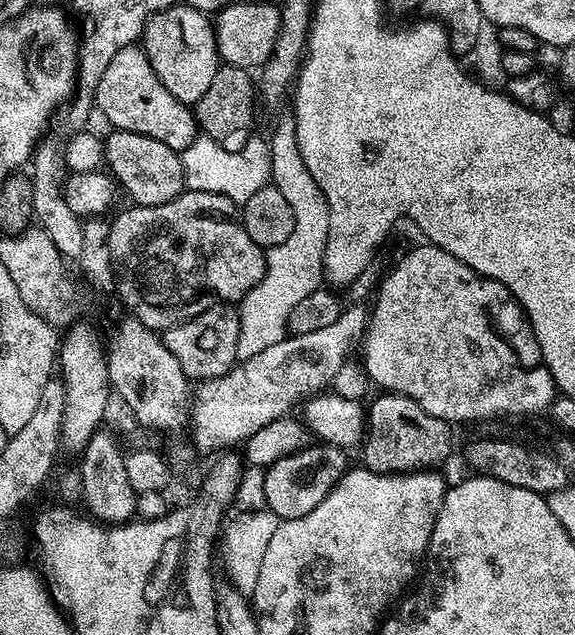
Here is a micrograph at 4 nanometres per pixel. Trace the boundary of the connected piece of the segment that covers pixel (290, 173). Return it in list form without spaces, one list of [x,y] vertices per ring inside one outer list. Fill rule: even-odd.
[[[286,115],[278,121],[278,125],[272,135],[270,147],[268,146],[268,158],[270,162],[270,175],[273,186],[280,189],[280,193],[292,205],[292,217],[294,218],[294,232],[284,245],[276,245],[266,251],[266,272],[259,283],[255,285],[247,295],[237,304],[238,316],[240,317],[240,341],[236,341],[236,353],[239,360],[256,357],[256,353],[263,352],[276,341],[285,339],[288,334],[289,315],[296,305],[304,297],[321,288],[324,283],[324,272],[322,262],[324,261],[324,249],[328,241],[328,225],[330,214],[324,193],[320,193],[319,186],[312,180],[307,167],[300,157],[298,142],[295,139],[295,121],[293,116]]]

